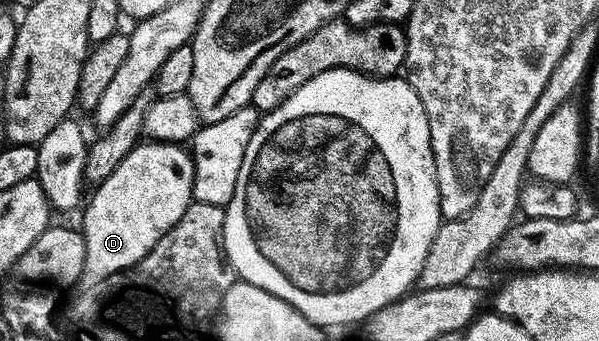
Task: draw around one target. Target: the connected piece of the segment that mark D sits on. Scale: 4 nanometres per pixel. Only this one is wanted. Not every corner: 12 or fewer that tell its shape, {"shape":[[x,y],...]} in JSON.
{"shape":[[135,145],[83,214],[82,285],[138,264],[191,205],[182,145]]}

